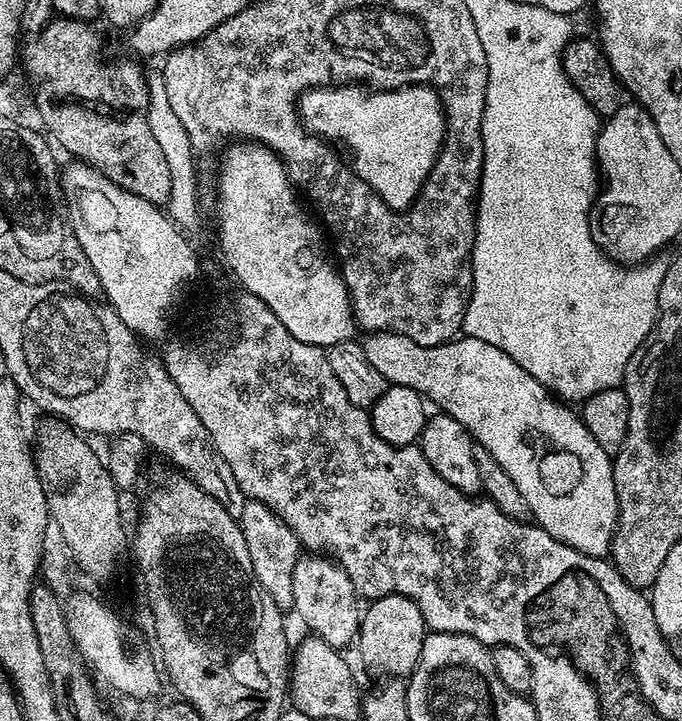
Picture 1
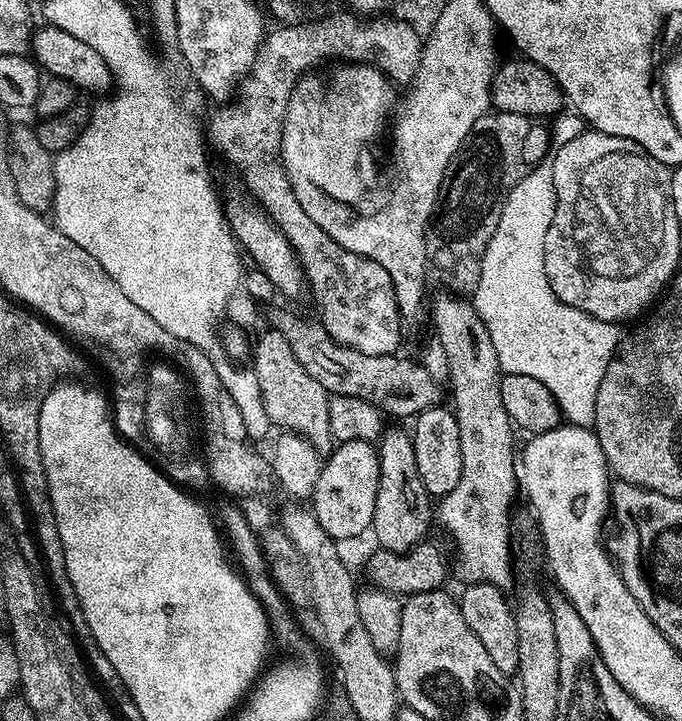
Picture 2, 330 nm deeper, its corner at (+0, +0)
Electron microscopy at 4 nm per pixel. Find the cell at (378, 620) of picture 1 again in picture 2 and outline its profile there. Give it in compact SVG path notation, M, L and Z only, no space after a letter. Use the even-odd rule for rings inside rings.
M389 427L387 431L385 431L384 435L380 437L378 441L378 451L380 454L380 477L378 478L378 498L374 502L374 518L372 519L372 526L370 529L371 535L376 535L376 540L381 549L385 552L409 552L413 546L421 543L425 539L424 536L428 532L428 527L431 524L434 524L434 500L433 497L428 495L428 491L426 490L426 486L422 486L422 478L418 474L418 461L414 458L414 442L412 441L411 431L405 430L403 432L400 428L392 428Z

